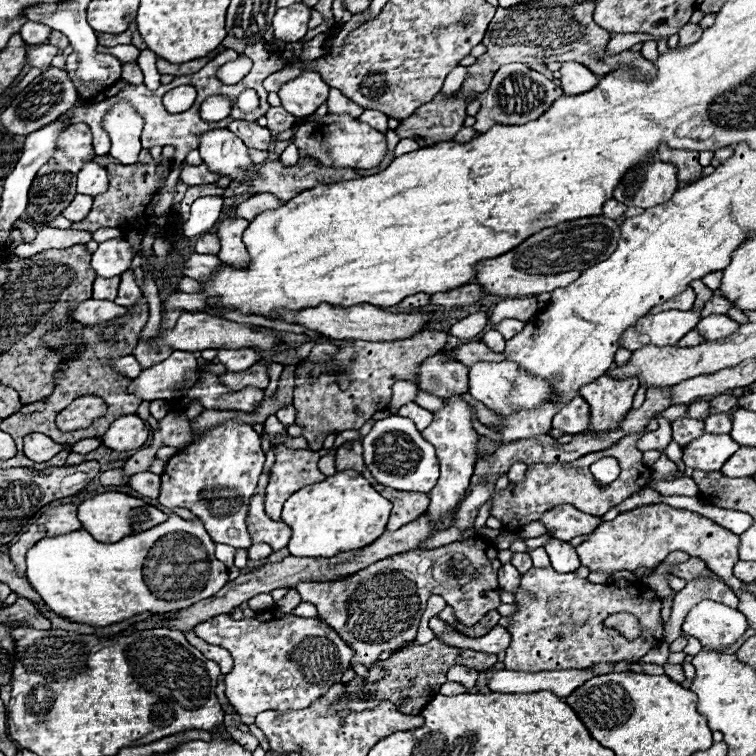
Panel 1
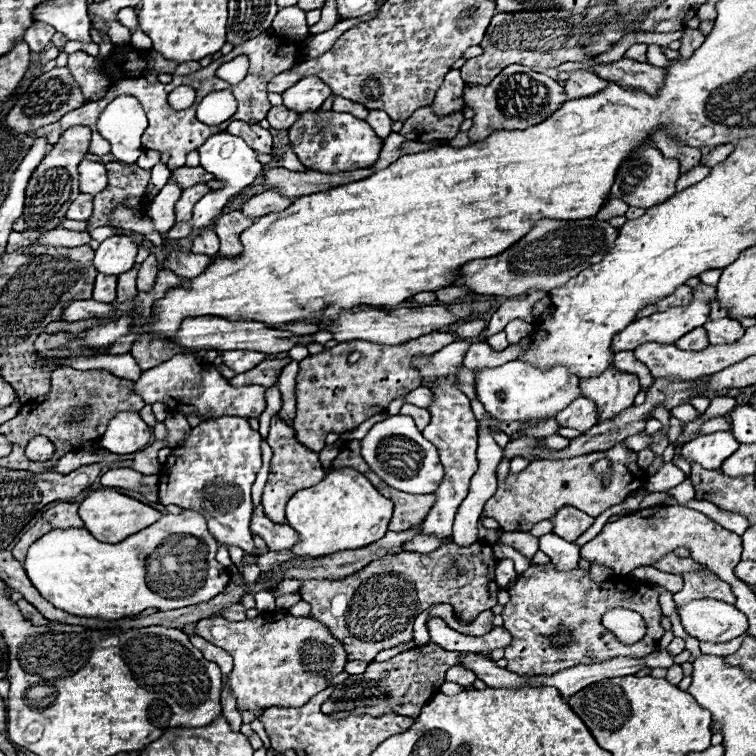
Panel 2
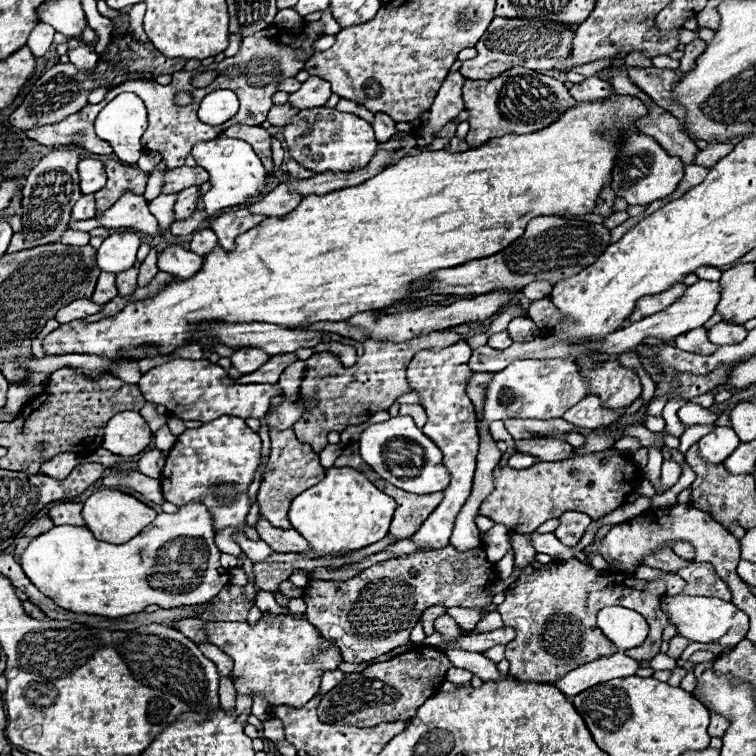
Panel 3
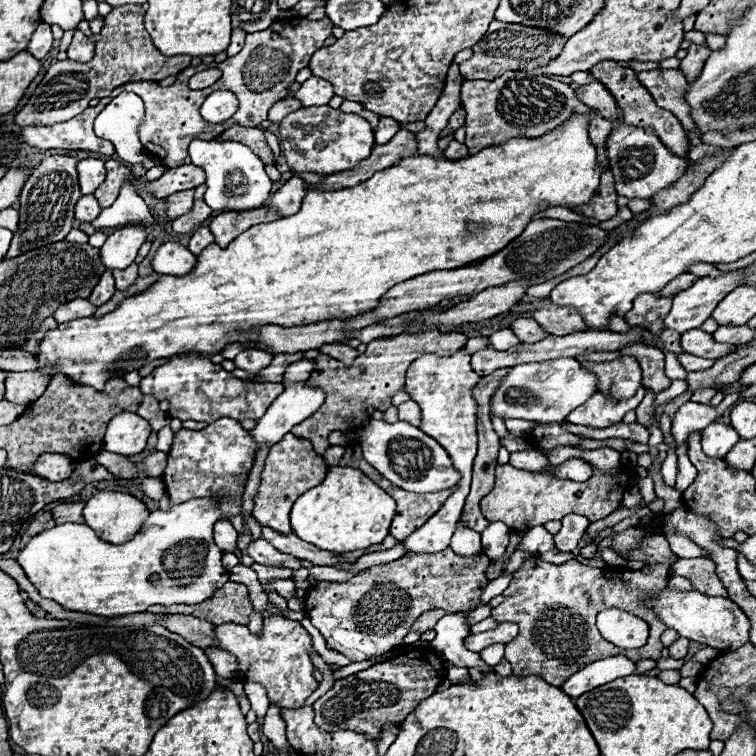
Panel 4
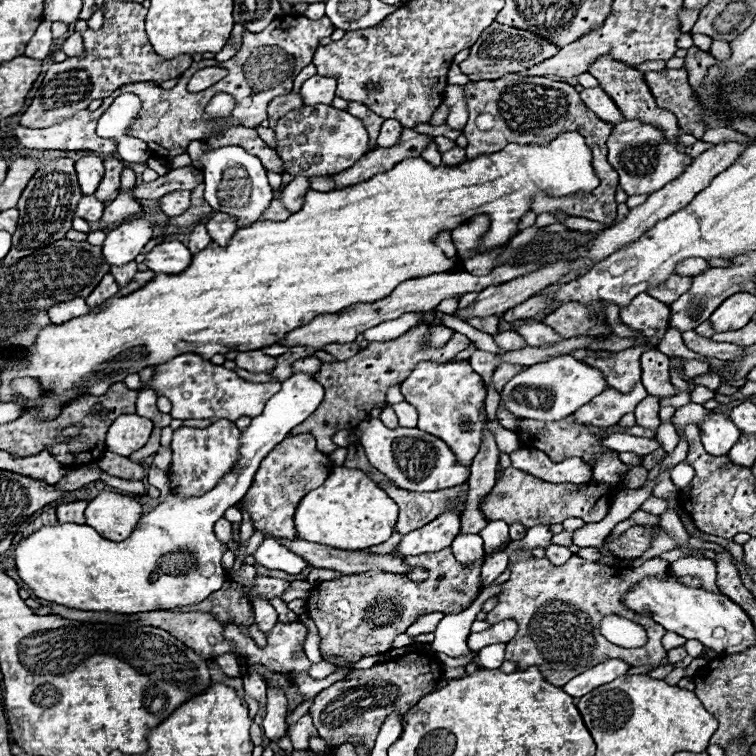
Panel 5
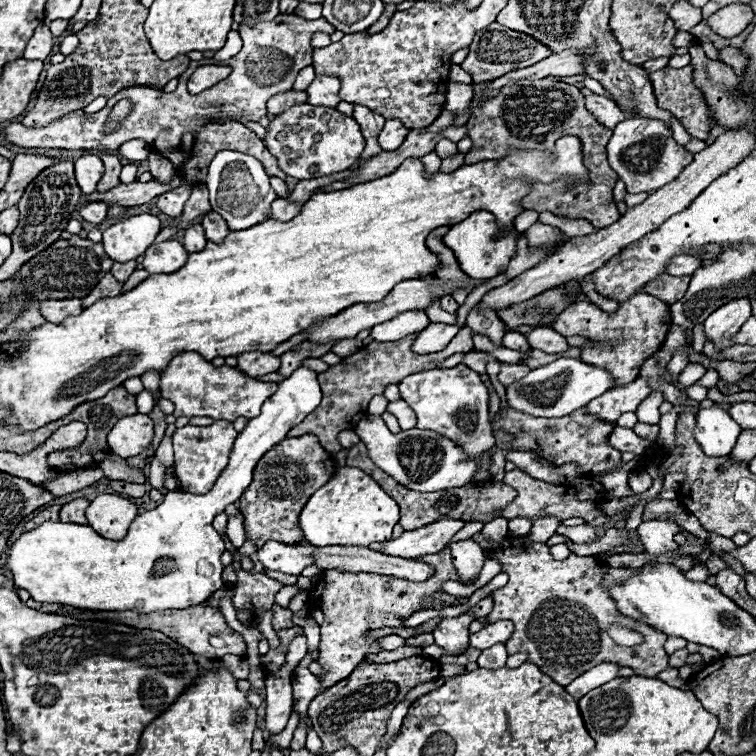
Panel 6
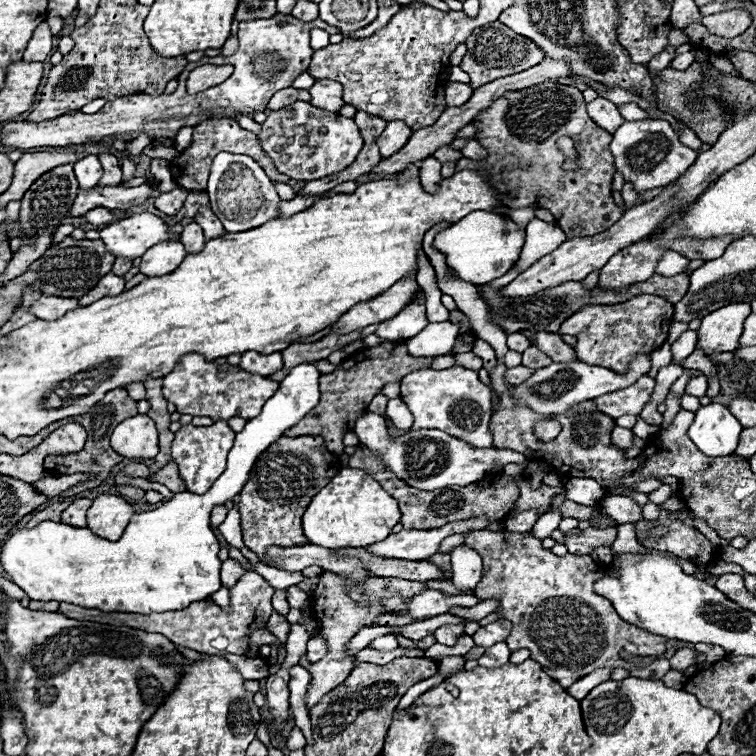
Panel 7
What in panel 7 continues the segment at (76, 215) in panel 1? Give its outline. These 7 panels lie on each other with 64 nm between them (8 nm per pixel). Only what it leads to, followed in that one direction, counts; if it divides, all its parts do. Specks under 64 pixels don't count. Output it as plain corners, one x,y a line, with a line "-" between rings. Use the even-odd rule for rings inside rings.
94,208
94,210
90,210
90,212
86,214
86,220
88,220
90,224
96,224
96,226
108,226
108,224
116,222
118,218
116,218
108,208

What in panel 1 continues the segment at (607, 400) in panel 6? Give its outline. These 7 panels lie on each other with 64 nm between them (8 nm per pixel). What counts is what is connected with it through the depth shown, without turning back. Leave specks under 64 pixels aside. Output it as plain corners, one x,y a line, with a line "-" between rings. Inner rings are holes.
576,396
554,416
552,428
564,430
566,434
578,434
578,432
584,432
584,428
588,428
588,420
590,420
588,402

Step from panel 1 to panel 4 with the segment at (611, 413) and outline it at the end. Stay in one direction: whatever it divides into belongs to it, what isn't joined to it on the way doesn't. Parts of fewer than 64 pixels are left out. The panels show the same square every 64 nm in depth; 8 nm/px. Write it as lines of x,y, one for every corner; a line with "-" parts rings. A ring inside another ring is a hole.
620,356
612,362
582,362
598,376
598,390
616,398
630,398
642,386
642,370
634,356

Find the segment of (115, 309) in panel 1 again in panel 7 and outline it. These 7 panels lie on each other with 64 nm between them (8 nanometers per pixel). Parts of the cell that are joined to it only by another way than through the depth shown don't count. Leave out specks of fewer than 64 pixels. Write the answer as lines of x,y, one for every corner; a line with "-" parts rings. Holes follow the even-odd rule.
40,296
32,306
30,306
30,312
36,316
36,318
42,318
42,320
56,320
56,318
62,318
68,310
76,308
78,306
78,300
76,298
62,298
62,296

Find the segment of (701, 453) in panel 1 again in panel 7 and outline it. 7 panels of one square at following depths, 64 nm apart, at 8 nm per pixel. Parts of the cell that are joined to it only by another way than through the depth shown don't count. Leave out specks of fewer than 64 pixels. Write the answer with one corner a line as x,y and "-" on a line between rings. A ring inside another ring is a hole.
708,404
708,406
700,406
696,410
696,418
688,430
690,440
696,444
696,448
700,452
704,452
706,456
728,456
734,454
736,446
738,446
738,438
740,438
742,426
740,422
728,412
726,406
722,404

